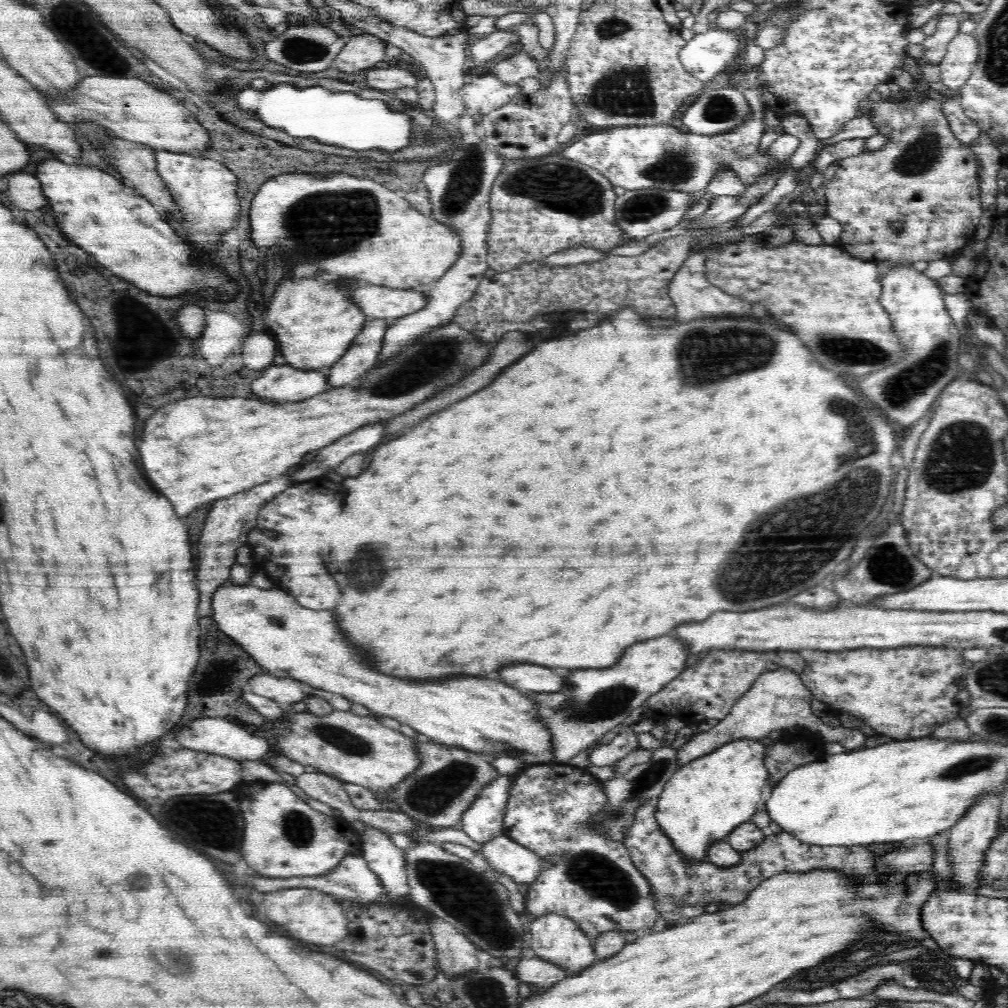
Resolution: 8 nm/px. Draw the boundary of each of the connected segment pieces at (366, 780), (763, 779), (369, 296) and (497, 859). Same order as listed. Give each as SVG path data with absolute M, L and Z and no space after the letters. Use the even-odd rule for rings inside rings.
M306 710L292 714L288 728L284 728L278 736L275 736L275 740L274 746L277 746L278 740L278 746L284 756L304 766L314 766L320 773L340 779L344 783L359 784L369 788L377 795L388 792L392 786L400 784L420 766L420 754L416 753L417 744L420 744L418 740L380 724L372 715L359 716L350 711L334 710L326 716L314 716Z
M744 738L725 743L708 755L682 764L665 784L664 790L655 801L656 822L685 862L688 864L707 862L706 852L710 844L715 843L716 840L725 840L734 828L752 821L752 816L757 811L756 804L767 794L770 773L763 761L767 752L768 746L755 739Z
M366 283L355 285L352 301L368 319L393 321L424 308L428 297L416 289L396 289Z
M506 833L491 838L481 848L481 856L493 872L510 876L516 884L532 884L542 870L546 870L548 861L522 844L512 841Z

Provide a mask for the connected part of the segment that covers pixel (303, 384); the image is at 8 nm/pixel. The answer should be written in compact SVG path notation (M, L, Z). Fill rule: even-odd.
M284 364L271 366L252 382L252 392L258 398L268 398L276 402L300 402L304 398L316 396L328 388L328 368L298 370Z

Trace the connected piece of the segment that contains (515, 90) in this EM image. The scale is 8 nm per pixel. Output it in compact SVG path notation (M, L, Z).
M482 72L482 76L474 76L467 79L465 85L460 89L466 108L477 117L488 114L495 108L508 104L512 97L524 95L522 87L516 84L507 84L492 72Z

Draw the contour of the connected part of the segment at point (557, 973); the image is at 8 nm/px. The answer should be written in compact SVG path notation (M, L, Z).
M537 956L522 958L515 970L520 982L534 984L538 990L548 990L548 986L560 982L566 974L563 968Z

